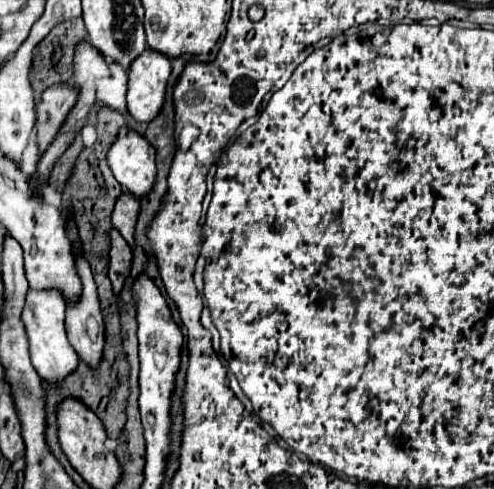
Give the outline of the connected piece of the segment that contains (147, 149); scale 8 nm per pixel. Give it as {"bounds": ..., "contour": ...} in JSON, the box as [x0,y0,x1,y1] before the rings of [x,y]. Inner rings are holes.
{"bounds":[107,131,155,197],"contour":[[[127,131],[125,137],[117,137],[107,153],[109,167],[123,191],[133,197],[147,197],[155,187],[155,149],[145,137]]]}

